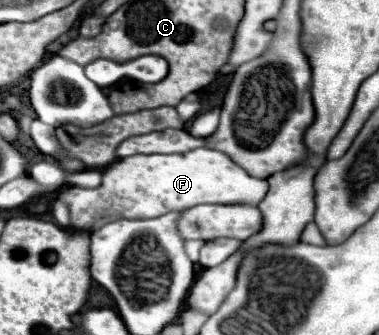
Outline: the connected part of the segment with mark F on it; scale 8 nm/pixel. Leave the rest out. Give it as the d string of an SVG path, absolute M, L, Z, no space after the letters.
M196 148L186 154L150 154L116 160L102 172L102 184L94 190L64 188L58 198L70 208L70 226L94 232L118 218L158 218L172 210L186 210L198 204L260 204L268 182L250 178L234 166L226 154L210 148Z

